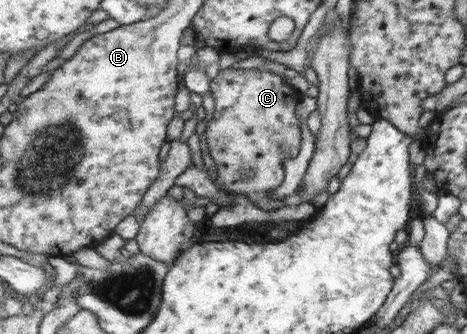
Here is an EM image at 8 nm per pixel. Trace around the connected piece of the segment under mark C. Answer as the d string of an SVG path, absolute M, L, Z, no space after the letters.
M258 67L223 69L212 79L211 91L216 109L214 117L206 119L205 137L217 166L219 185L234 194L258 195L254 201L260 209L283 208L283 199L272 199L264 193L284 183L287 176L285 155L295 158L303 148L304 131L300 119L296 119L296 105L302 95L294 91L283 76Z

